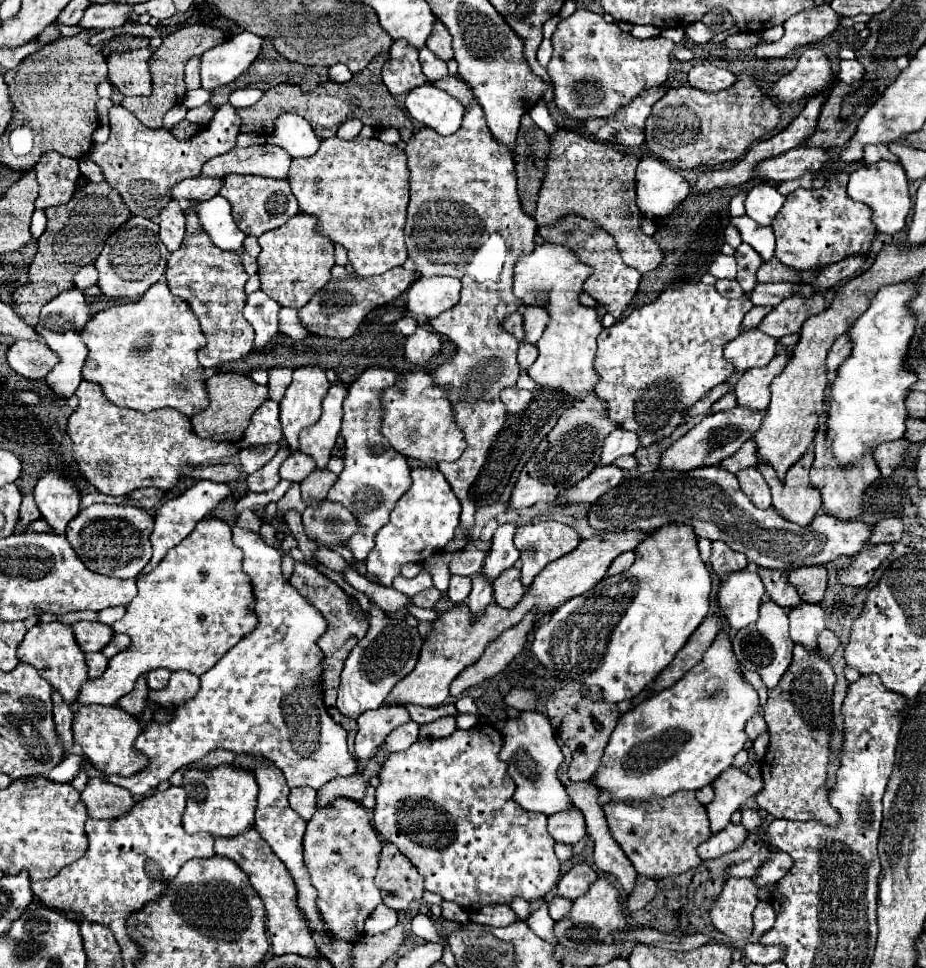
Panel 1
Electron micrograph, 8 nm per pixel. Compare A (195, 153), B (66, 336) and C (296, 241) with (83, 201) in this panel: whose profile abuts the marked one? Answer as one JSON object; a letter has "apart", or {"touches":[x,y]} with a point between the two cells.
{"A":{"touches":[120,196]},"B":{"touches":[48,302]},"C":"apart"}

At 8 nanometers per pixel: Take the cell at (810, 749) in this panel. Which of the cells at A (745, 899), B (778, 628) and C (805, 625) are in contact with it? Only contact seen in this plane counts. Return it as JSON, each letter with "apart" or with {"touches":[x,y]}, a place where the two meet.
{"A":"apart","B":{"touches":[786,669]},"C":{"touches":[805,647]}}

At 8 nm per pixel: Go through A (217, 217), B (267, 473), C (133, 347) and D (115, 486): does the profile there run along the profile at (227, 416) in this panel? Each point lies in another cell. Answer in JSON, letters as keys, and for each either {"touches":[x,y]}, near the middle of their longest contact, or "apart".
{"A":"apart","B":"apart","C":{"touches":[208,401]},"D":{"touches":[210,438]}}

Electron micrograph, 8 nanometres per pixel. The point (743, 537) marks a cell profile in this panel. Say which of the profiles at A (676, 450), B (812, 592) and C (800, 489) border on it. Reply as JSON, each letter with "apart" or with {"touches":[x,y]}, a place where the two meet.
{"A":{"touches":[688,470]},"B":{"touches":[808,566]},"C":{"touches":[791,520]}}

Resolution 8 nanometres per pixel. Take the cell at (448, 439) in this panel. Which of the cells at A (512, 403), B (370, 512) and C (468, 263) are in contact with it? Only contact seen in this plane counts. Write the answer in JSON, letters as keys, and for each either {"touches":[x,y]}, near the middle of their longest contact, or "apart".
{"A":"apart","B":{"touches":[382,417]},"C":{"touches":[454,416]}}

